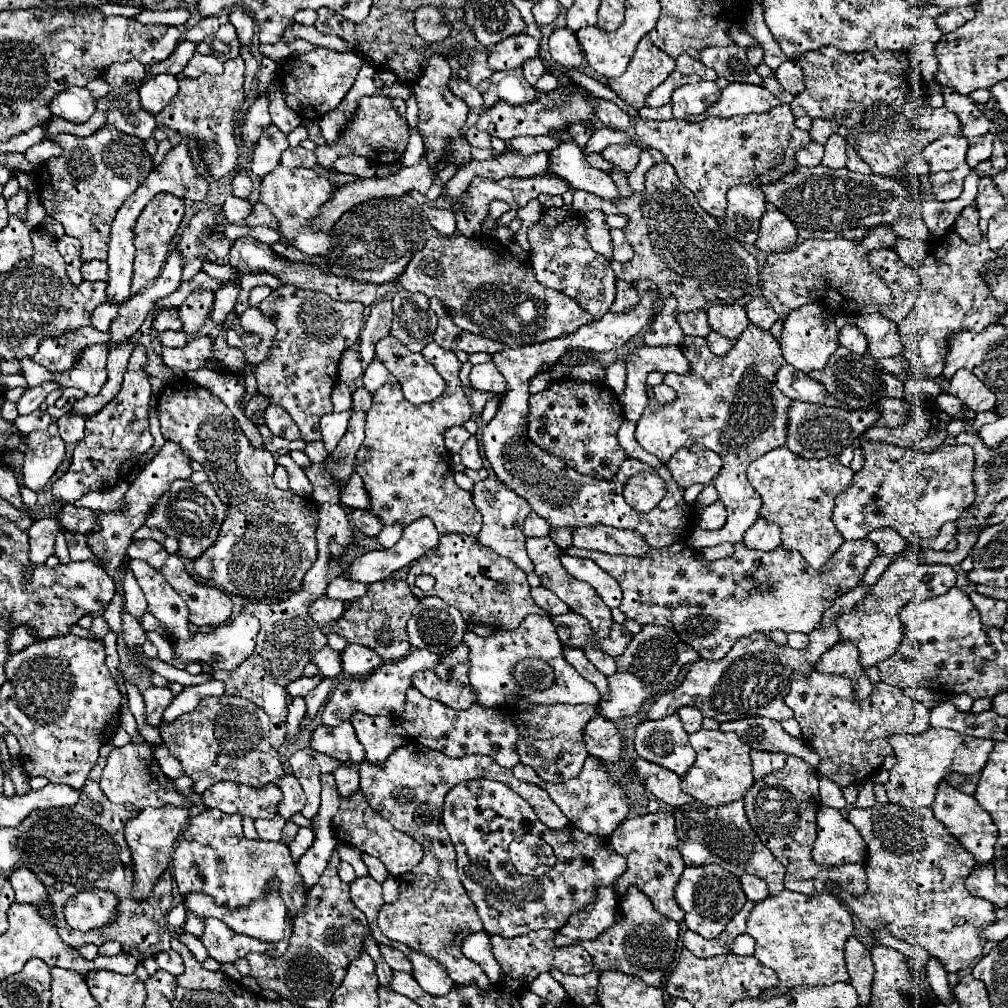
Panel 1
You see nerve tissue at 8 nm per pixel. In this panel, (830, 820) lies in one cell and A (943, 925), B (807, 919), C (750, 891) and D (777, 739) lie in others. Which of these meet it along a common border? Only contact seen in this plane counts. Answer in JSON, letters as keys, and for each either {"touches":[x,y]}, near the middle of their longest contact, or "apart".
{"A":{"touches":[861,836]},"B":"apart","C":"apart","D":"apart"}

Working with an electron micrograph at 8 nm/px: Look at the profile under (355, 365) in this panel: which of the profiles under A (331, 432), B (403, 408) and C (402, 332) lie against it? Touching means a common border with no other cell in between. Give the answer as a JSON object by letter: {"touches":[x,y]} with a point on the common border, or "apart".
{"A":"apart","B":"apart","C":"apart"}

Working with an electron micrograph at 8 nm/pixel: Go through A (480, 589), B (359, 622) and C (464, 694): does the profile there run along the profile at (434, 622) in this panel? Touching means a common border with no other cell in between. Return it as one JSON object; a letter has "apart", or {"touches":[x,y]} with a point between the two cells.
{"A":{"touches":[448,605]},"B":{"touches":[406,625]},"C":{"touches":[452,648]}}

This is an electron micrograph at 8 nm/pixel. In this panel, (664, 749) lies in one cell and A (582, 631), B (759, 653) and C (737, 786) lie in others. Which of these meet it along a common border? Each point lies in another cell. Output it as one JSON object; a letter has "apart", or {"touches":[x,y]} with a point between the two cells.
{"A":"apart","B":{"touches":[661,717]},"C":{"touches":[695,755]}}

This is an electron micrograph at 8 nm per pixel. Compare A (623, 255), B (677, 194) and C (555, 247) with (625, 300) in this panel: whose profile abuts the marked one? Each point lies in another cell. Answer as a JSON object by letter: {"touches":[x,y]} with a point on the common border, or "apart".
{"A":"apart","B":{"touches":[625,281]},"C":{"touches":[615,294]}}

